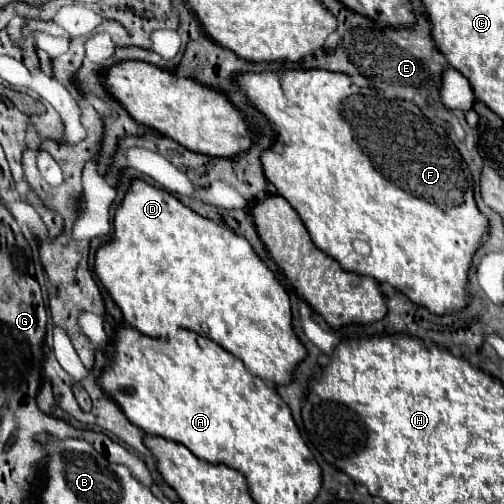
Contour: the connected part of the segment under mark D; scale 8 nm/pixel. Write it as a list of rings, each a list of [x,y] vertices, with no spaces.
[[[132,179],[130,185],[128,185],[128,191],[122,199],[122,203],[118,205],[116,209],[116,215],[114,215],[114,233],[110,237],[110,241],[106,241],[104,245],[98,247],[96,251],[96,259],[94,259],[94,273],[96,277],[100,279],[100,283],[106,287],[106,291],[110,293],[110,297],[116,301],[116,305],[120,307],[122,315],[124,315],[124,321],[126,325],[132,325],[134,329],[138,329],[140,333],[144,335],[150,335],[150,337],[160,337],[164,327],[184,327],[184,329],[190,329],[202,337],[208,337],[212,339],[214,343],[218,343],[220,347],[224,347],[226,351],[230,351],[234,357],[238,357],[246,369],[264,379],[264,381],[270,381],[270,383],[288,383],[292,379],[292,371],[294,367],[298,365],[298,361],[304,359],[306,355],[306,349],[302,347],[302,343],[298,341],[294,329],[292,329],[292,307],[290,307],[290,297],[288,293],[284,291],[284,287],[276,281],[274,273],[262,263],[262,259],[254,253],[254,249],[250,247],[250,243],[232,233],[230,229],[226,227],[220,227],[218,223],[214,223],[212,219],[208,217],[202,217],[198,215],[196,211],[192,211],[190,207],[186,207],[176,195],[164,191],[164,189],[156,189],[152,185],[148,185],[146,181],[142,179]]]

